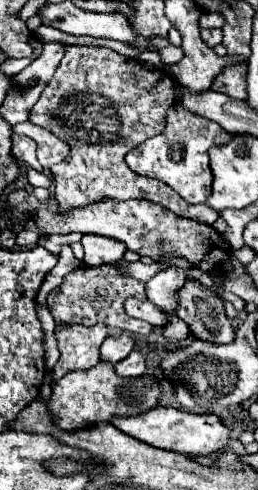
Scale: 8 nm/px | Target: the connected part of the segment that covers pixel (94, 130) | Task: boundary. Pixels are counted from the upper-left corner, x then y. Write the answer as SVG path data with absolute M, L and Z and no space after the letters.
M66 46L62 64L30 114L30 122L70 144L68 158L52 166L56 200L62 212L104 198L146 198L178 216L210 226L216 222L216 210L206 204L182 202L170 186L156 178L134 174L124 160L132 148L164 130L166 112L174 104L174 86L176 82L166 76L166 70L144 68L110 48Z

